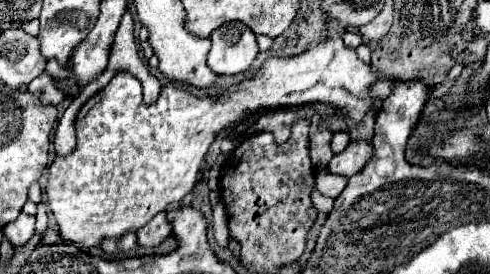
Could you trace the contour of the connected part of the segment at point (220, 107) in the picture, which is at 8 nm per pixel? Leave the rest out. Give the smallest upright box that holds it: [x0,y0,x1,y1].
[46,19,382,247]

